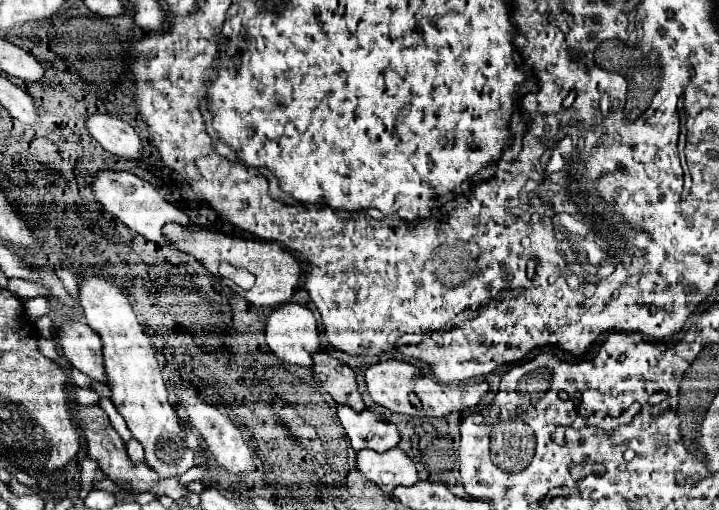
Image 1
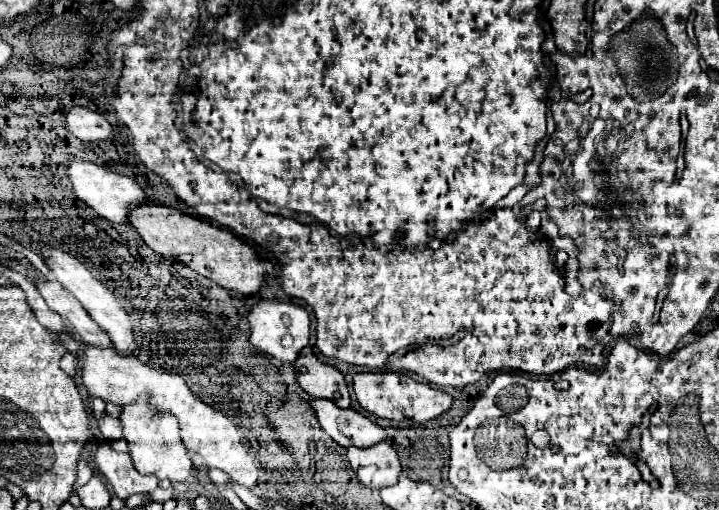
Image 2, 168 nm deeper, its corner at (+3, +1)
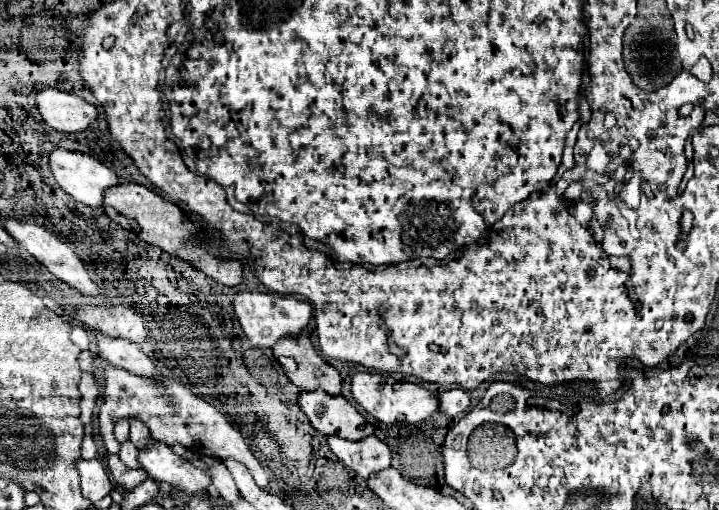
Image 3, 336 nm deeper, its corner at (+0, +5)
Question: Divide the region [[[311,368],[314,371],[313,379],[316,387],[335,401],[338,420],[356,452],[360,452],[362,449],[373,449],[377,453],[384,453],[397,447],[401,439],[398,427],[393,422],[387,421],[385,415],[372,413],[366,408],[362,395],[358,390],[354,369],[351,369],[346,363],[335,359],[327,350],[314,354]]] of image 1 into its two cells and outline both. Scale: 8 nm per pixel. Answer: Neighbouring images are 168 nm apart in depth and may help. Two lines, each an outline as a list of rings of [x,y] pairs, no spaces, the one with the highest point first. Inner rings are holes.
[[[325,350],[314,354],[311,368],[316,387],[328,394],[336,405],[347,405],[357,412],[367,409],[358,390],[356,372],[346,363],[335,359]]]
[[[337,404],[337,414],[342,428],[356,452],[373,449],[384,453],[395,449],[400,443],[398,427],[387,421],[385,415],[379,415],[368,409],[357,412],[347,405]]]

